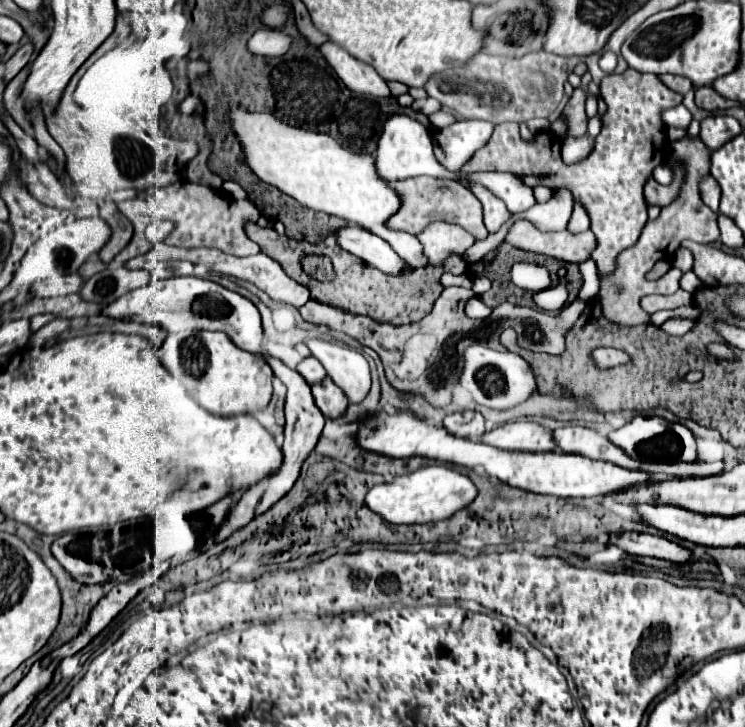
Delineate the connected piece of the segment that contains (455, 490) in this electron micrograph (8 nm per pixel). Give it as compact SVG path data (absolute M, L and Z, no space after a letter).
M447 464L423 466L409 476L397 476L393 482L373 486L367 494L367 506L389 524L429 524L451 518L477 498L477 488L469 476Z

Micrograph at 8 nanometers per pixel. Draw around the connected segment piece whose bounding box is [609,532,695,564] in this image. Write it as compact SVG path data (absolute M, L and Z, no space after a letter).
M631 532L631 534L621 534L617 538L609 538L609 542L633 556L651 556L673 564L687 564L695 560L695 554L691 550L667 540L665 536Z

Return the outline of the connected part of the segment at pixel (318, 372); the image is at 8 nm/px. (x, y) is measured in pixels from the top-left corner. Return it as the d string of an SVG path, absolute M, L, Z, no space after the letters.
M313 356L305 358L305 360L297 366L297 370L299 370L299 374L307 380L307 384L309 384L309 386L319 384L319 382L327 376L327 372L325 372L323 364L321 364L317 358L313 358Z

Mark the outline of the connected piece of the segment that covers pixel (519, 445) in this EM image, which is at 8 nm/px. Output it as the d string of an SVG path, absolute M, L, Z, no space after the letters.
M507 422L481 436L483 444L509 452L551 452L553 432L533 422Z

